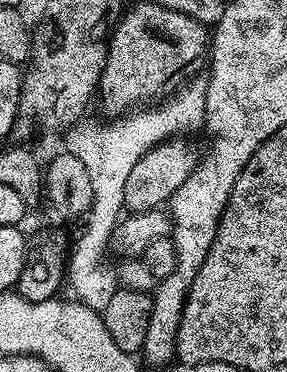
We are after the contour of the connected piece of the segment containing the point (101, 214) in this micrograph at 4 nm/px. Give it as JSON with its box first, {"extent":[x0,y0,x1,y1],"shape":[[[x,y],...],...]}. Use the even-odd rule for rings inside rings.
{"extent":[64,81,205,311],"shape":[[[190,81],[182,85],[176,92],[168,95],[160,104],[152,108],[141,108],[136,112],[126,113],[124,116],[114,117],[106,126],[85,126],[78,124],[64,135],[64,149],[68,153],[79,156],[83,160],[84,167],[87,168],[88,175],[91,176],[91,192],[93,193],[93,208],[84,219],[85,231],[77,238],[77,243],[71,246],[67,254],[67,286],[74,290],[76,297],[85,305],[93,307],[94,310],[104,311],[107,300],[111,300],[113,293],[119,289],[116,273],[101,274],[101,253],[109,246],[109,237],[113,234],[113,229],[117,227],[119,219],[122,217],[124,209],[123,187],[126,185],[127,176],[130,175],[131,168],[135,167],[141,157],[144,156],[153,146],[159,145],[172,136],[180,135],[181,130],[189,130],[192,126],[200,127],[205,120],[205,82]]]}

